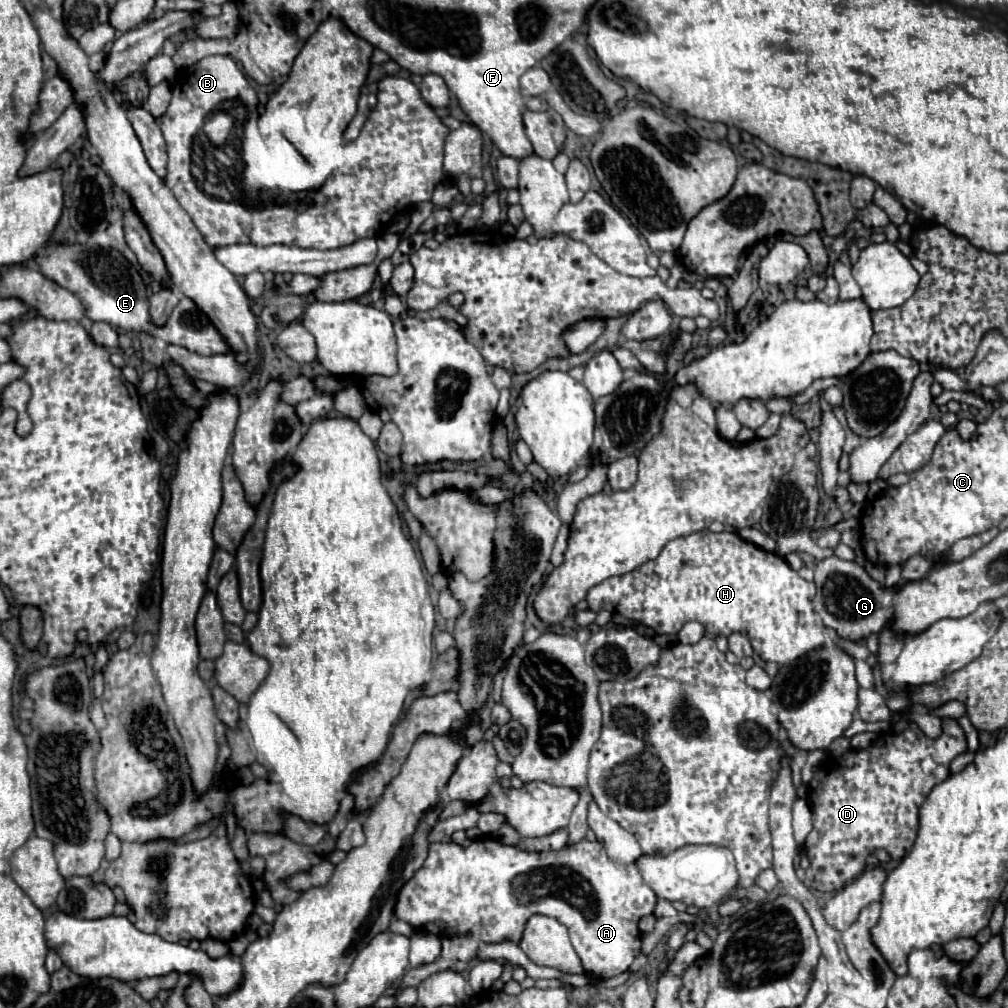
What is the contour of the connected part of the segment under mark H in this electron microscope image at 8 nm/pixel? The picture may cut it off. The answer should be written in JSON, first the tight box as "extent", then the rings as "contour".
{"extent":[586,530,824,664],"contour":[[[700,530],[690,536],[670,540],[656,560],[650,560],[624,576],[614,576],[594,586],[586,600],[588,608],[594,612],[610,610],[630,620],[638,620],[660,634],[676,634],[686,622],[694,620],[700,622],[706,628],[706,634],[712,638],[740,632],[750,638],[754,652],[764,662],[792,664],[808,652],[824,646],[824,626],[812,610],[814,590],[814,582],[800,578],[798,572],[774,552],[766,552],[752,542],[744,542],[736,532],[716,534],[710,530]]]}

